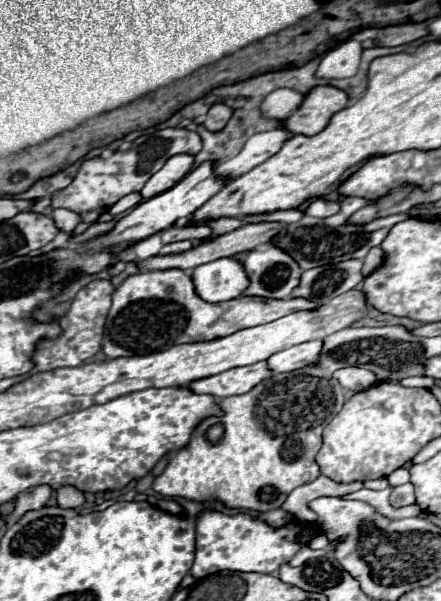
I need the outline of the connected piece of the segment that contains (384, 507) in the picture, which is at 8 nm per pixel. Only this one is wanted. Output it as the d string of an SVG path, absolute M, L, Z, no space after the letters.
M392 486L380 490L380 492L374 492L374 490L358 490L354 494L348 494L344 498L350 498L350 500L362 500L362 502L368 502L378 514L384 514L386 518L392 518L392 520L400 520L400 518L408 518L408 516L418 516L422 510L418 506L404 506L404 508L394 508L390 502L388 502L388 496L392 492Z

